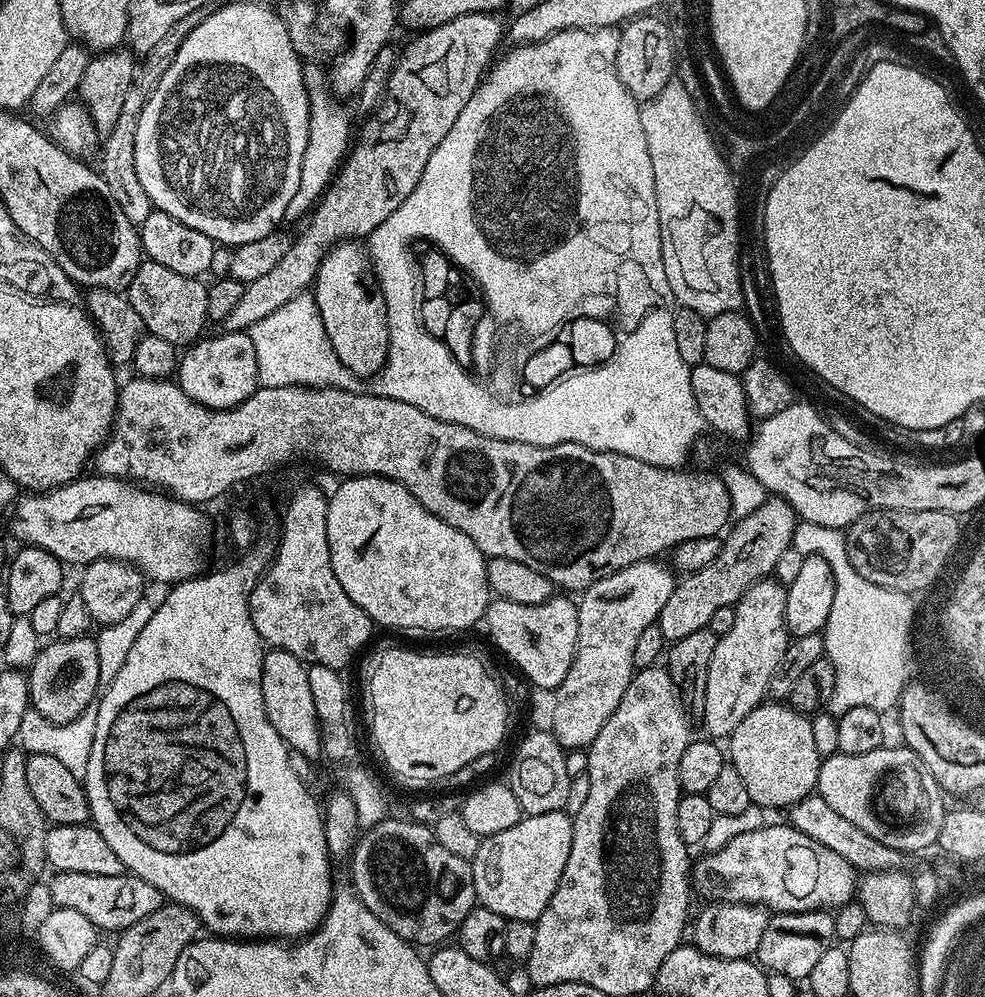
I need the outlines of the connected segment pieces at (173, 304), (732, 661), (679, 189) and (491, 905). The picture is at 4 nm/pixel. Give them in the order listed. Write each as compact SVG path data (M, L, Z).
M145 259L134 274L134 282L126 290L130 306L134 306L138 318L142 318L145 329L158 338L177 346L191 346L201 339L204 324L209 323L206 310L208 284L203 279L174 274L174 270L158 262Z
M765 578L757 582L757 584L751 584L740 596L740 599L736 601L733 607L733 625L730 630L726 630L724 636L719 637L714 646L714 654L710 654L710 666L706 670L704 675L704 694L702 697L702 703L704 703L704 728L709 737L727 738L731 736L732 731L738 726L738 722L742 722L742 718L746 718L746 714L750 714L750 710L754 710L758 705L765 703L766 693L768 692L768 684L772 680L772 676L779 668L780 663L784 661L784 655L788 649L790 643L790 633L788 628L784 625L784 603L786 602L786 588L785 585L777 582L772 578Z
M673 78L668 81L661 92L655 98L647 101L640 109L642 118L642 130L646 134L646 146L650 150L650 166L654 166L654 194L656 195L656 205L658 206L658 222L660 223L660 241L662 242L662 262L666 270L667 286L672 291L672 299L679 307L689 308L706 318L711 318L723 312L737 311L744 303L745 285L740 284L740 226L742 230L742 205L740 193L738 191L738 180L729 168L724 154L718 144L712 141L710 133L706 132L704 120L700 117L700 112L696 109L696 104L692 101L692 96L688 93L688 88L684 84L679 84L679 79Z
M548 811L546 814L525 815L520 821L499 834L481 839L478 852L470 861L474 874L474 886L477 903L486 909L502 914L506 920L533 921L541 916L542 910L549 904L561 880L566 859L573 842L573 819L565 811Z

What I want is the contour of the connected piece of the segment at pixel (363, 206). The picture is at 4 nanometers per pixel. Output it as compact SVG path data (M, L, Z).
M490 12L459 16L417 35L420 37L405 52L399 53L380 107L365 119L369 120L365 122L360 137L357 140L355 137L332 183L303 225L304 230L295 235L290 250L286 250L286 255L283 256L282 262L278 262L278 266L273 266L264 277L247 284L238 306L234 306L230 314L226 314L222 322L223 331L249 330L256 322L261 322L262 318L285 306L286 302L296 295L309 291L316 279L318 266L331 248L344 241L367 238L374 230L378 230L378 226L382 226L382 222L386 222L386 218L390 218L390 214L394 214L394 210L398 210L398 206L402 206L402 202L406 202L406 198L410 198L410 194L414 194L414 186L418 186L418 178L422 178L422 170L426 170L430 154L434 154L438 142L442 142L442 138L450 134L450 126L458 122L458 114L462 114L466 102L470 102L470 98L479 88L482 77L489 71L497 55L496 47L499 46L500 40L502 44L505 39L506 24L505 21L500 21L500 18Z

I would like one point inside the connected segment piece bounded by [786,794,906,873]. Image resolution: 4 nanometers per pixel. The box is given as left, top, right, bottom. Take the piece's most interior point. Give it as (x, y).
(811, 816)

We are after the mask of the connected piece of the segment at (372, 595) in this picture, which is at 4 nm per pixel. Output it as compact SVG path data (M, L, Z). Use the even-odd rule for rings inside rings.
M349 476L339 481L336 493L328 496L328 513L326 514L326 538L330 546L330 566L334 566L334 578L342 582L342 590L365 614L372 619L373 625L384 628L421 628L424 632L444 632L447 628L472 628L484 619L484 611L490 603L488 579L486 578L486 557L480 547L462 530L454 530L442 518L430 514L406 486L393 480L384 480L381 476Z

